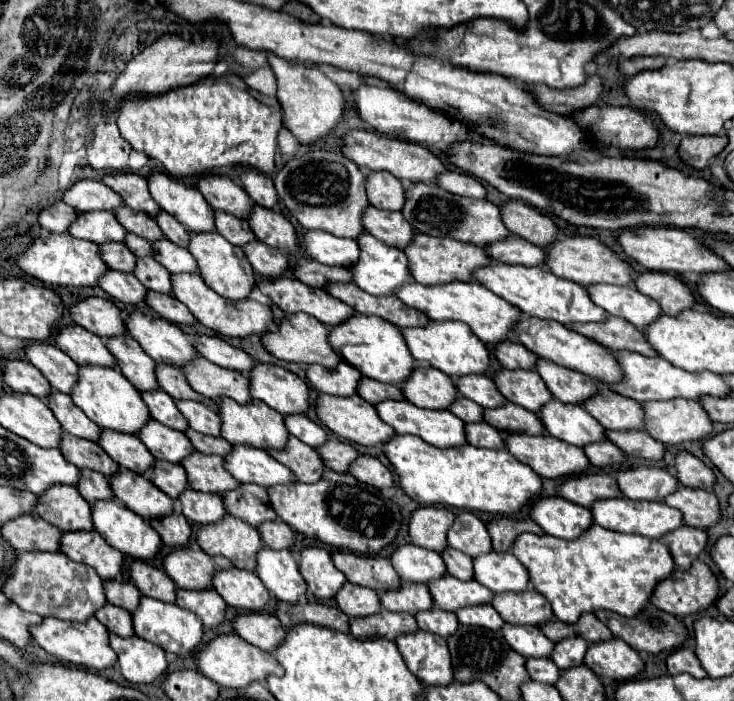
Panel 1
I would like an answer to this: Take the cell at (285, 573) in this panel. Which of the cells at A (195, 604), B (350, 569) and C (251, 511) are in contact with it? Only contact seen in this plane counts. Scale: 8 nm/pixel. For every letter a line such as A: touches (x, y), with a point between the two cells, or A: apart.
A: apart
B: apart
C: apart

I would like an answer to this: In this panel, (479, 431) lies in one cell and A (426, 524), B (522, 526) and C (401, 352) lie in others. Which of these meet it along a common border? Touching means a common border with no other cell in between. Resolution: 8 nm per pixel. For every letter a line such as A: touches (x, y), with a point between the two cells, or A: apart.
A: apart
B: apart
C: apart

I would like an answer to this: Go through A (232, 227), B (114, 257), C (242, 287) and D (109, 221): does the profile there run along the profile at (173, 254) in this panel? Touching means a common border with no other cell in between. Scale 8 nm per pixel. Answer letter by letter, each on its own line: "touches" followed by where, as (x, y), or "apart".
A: apart
B: apart
C: touches (193, 258)
D: apart

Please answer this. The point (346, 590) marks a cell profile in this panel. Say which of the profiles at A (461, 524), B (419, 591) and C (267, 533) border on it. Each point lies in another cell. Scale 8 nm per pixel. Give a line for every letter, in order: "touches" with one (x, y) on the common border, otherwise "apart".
A: apart
B: touches (380, 601)
C: apart

